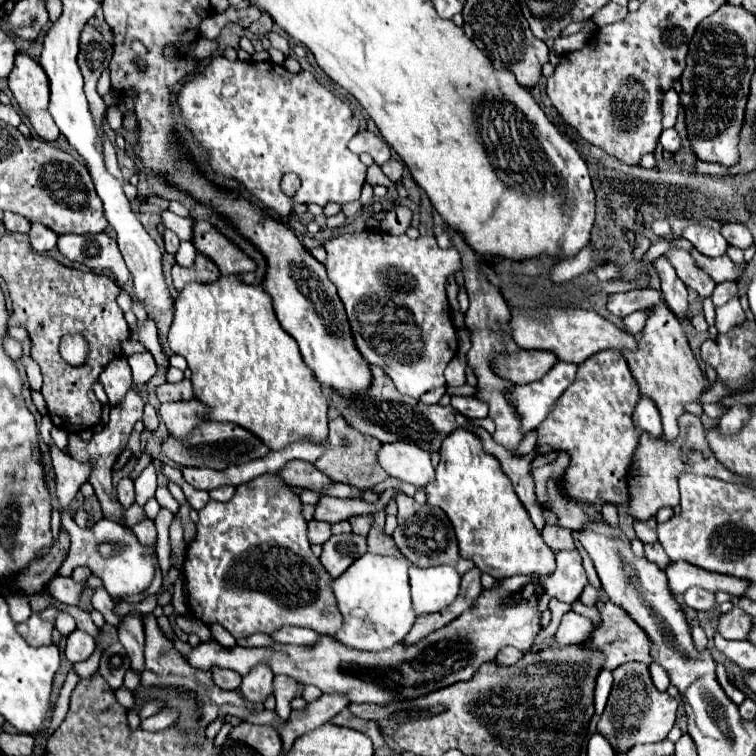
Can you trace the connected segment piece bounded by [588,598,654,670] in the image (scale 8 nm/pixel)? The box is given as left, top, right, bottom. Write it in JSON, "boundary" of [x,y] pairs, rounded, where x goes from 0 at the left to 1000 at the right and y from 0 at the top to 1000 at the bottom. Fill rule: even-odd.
{"boundary":[[[796,791],[791,796],[791,810],[796,815],[796,825],[788,828],[786,839],[783,839],[783,847],[778,849],[783,857],[794,857],[799,865],[802,865],[802,878],[799,884],[802,886],[812,886],[833,873],[844,873],[844,876],[852,876],[852,878],[862,878],[865,870],[860,865],[860,854],[862,849],[857,847],[857,839],[831,815],[831,810],[815,799],[810,799],[804,791]]]}

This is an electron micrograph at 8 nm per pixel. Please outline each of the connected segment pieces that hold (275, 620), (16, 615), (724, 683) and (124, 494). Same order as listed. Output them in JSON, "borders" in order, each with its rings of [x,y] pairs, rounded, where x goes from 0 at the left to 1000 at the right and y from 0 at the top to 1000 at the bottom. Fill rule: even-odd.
{"borders":[[[[365,627],[333,632],[312,643],[307,661],[278,661],[262,675],[259,712],[246,730],[243,765],[251,812],[275,828],[296,828],[312,847],[328,844],[339,836],[362,839],[376,828],[402,828],[418,833],[423,841],[442,841],[455,825],[439,783],[442,765],[410,728],[407,690],[399,683],[399,664]]],[[[29,786],[8,788],[8,796],[11,796],[11,802],[13,802],[16,820],[21,820],[21,823],[32,823],[32,820],[37,820],[37,815],[42,812],[40,799],[37,799],[37,788],[29,788]]],[[[950,878],[950,884],[947,884],[947,894],[950,894],[950,902],[952,902],[952,907],[955,907],[955,913],[960,915],[960,921],[971,929],[971,931],[981,931],[981,926],[987,923],[979,913],[974,913],[966,902],[963,902],[963,897],[960,897],[960,889],[958,889],[958,881],[952,881]]],[[[161,632],[156,640],[156,661],[164,672],[169,672],[177,664],[177,638],[172,632]]]]}

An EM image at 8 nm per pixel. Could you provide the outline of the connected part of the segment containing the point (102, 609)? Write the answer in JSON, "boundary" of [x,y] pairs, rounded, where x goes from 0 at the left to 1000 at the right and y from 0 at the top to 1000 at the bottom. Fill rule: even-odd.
{"boundary":[[[130,778],[130,780],[124,783],[124,788],[122,788],[122,802],[124,802],[124,807],[130,807],[130,810],[138,815],[140,823],[156,828],[159,817],[151,815],[151,810],[148,810],[148,807],[151,807],[151,794],[143,788],[143,783],[138,783],[138,778]]]}

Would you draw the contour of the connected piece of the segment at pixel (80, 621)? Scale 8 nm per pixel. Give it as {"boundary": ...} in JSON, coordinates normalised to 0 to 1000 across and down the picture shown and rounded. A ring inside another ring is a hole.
{"boundary":[[[97,800],[87,802],[86,807],[98,817],[102,832],[119,839],[124,845],[127,845],[131,833],[120,819],[118,810],[110,808],[104,803]]]}

